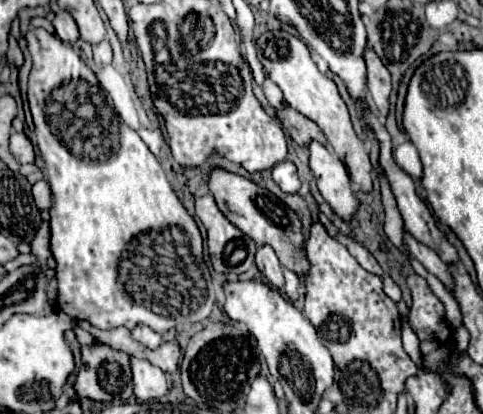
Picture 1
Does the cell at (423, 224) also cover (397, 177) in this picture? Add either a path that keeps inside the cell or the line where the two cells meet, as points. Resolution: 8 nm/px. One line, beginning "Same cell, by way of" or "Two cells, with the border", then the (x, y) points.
Same cell, by way of (418, 221), (411, 197)

